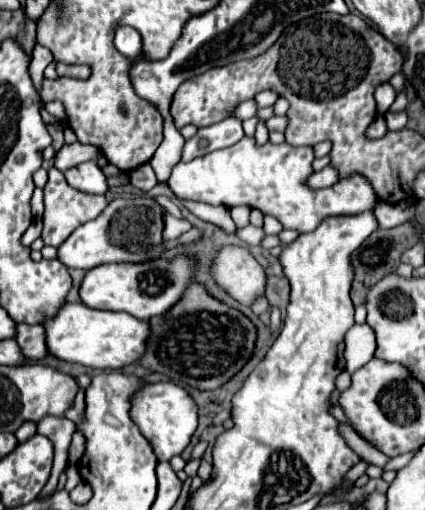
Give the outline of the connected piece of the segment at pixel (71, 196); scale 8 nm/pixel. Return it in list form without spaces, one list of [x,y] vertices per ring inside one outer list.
[[[49,169],[49,181],[45,185],[45,213],[43,213],[43,235],[45,245],[59,247],[79,225],[95,219],[108,205],[105,195],[89,195],[75,191],[65,181],[65,175],[59,169]]]

